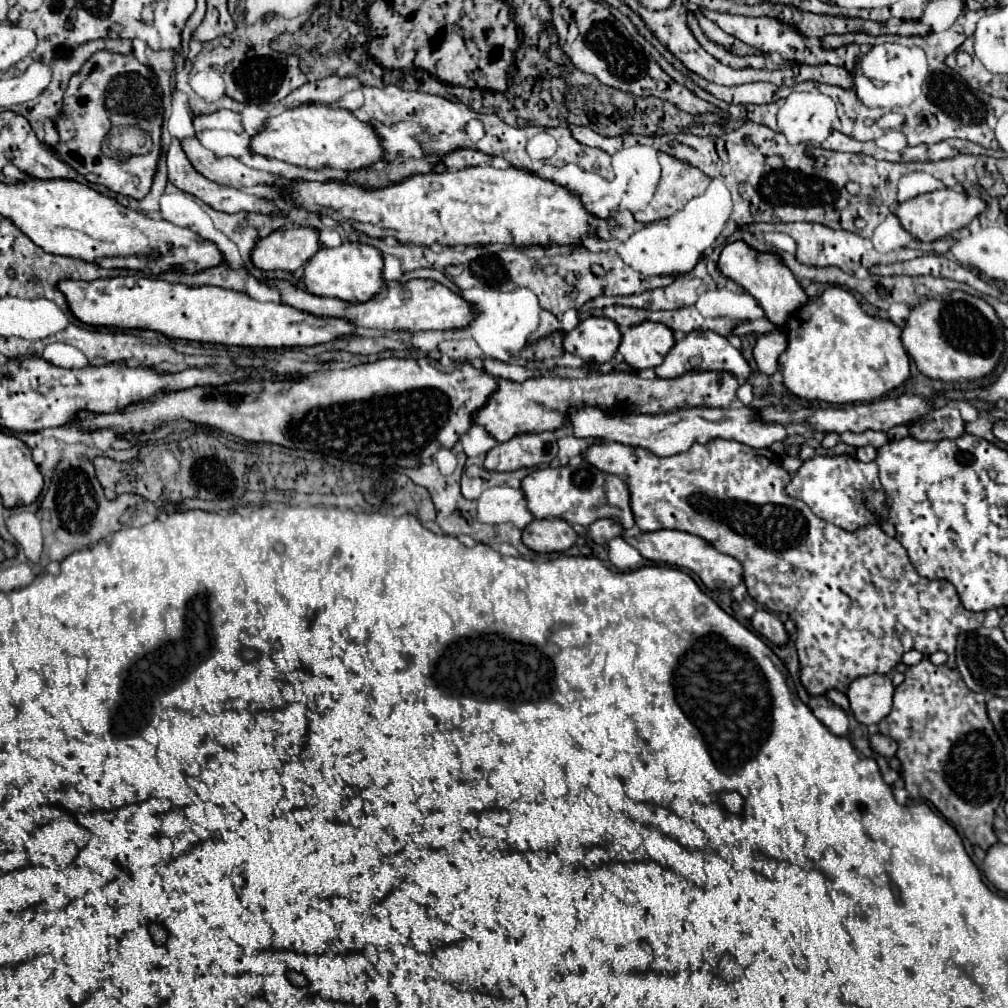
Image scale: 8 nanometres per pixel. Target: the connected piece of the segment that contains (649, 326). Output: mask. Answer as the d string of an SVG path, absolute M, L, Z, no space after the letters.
M644 322L622 334L618 352L624 356L624 362L636 370L654 368L664 360L674 342L676 340L668 326L658 322Z

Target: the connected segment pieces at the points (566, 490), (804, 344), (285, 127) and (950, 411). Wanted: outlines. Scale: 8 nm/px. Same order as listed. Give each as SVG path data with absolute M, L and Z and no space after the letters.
M590 464L560 466L558 470L534 470L522 480L522 492L534 518L562 518L570 524L582 526L588 526L600 518L610 518L620 520L620 526L624 530L630 530L634 526L634 516L628 508L628 486L618 476L606 474Z
M828 286L818 298L798 308L786 322L788 348L780 356L784 386L806 400L822 400L830 404L868 402L898 388L910 376L910 358L900 342L900 328L890 320L868 316L858 300L840 286Z
M318 104L298 106L294 110L284 110L278 116L270 116L264 130L252 138L250 146L256 154L312 170L322 170L328 166L354 172L384 158L382 140L370 122L358 120L350 110Z
M940 406L934 408L928 416L910 426L910 434L918 440L944 440L944 438L960 438L964 430L964 420L958 408Z

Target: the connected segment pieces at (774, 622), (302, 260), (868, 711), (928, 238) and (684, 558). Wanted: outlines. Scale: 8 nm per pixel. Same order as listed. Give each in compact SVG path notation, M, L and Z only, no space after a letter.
M756 610L750 622L758 634L762 634L774 644L784 644L788 640L788 632L784 630L784 624L780 622L778 616L774 616L768 610Z
M294 226L276 230L256 242L252 250L252 264L260 270L286 270L302 268L320 248L318 232L314 228Z
M872 674L856 678L850 684L846 696L850 700L854 718L870 726L878 724L892 710L892 692L894 686L888 676Z
M940 188L940 190L934 190L934 192L928 192L928 194L920 194L920 196L914 196L902 204L896 206L896 216L900 220L900 224L920 242L934 242L934 240L940 240L952 232L958 232L962 230L964 226L970 224L970 220L978 214L982 214L986 208L986 202L976 198L976 196L970 196L966 192L954 192L950 188Z
M656 530L656 532L640 534L638 544L636 544L636 536L626 536L626 542L652 562L664 562L670 566L678 566L678 568L686 568L686 570L696 572L700 576L700 580L704 582L704 586L710 590L732 590L744 580L742 564L736 558L724 556L722 552L716 552L716 548L712 548L706 540L700 540L698 536L692 536L688 532Z

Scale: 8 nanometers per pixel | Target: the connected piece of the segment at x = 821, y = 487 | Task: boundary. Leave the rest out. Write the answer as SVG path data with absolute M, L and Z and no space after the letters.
M816 456L804 462L784 488L792 498L810 506L810 510L846 532L856 532L868 524L880 524L886 510L886 492L880 484L876 462L860 462L854 456Z

